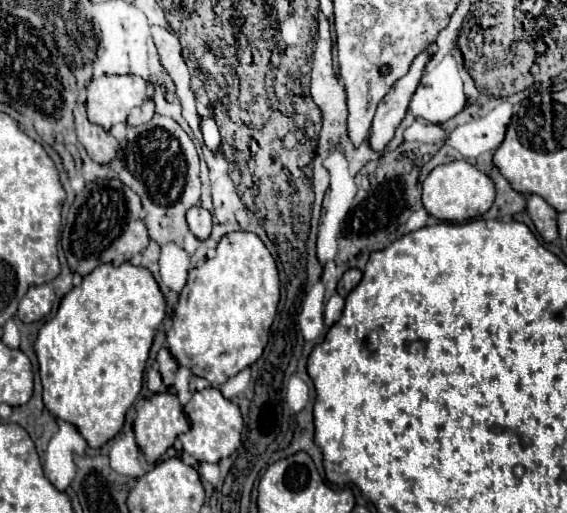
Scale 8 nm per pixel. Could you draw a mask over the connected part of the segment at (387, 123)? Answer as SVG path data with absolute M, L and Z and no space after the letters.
M423 51L421 55L417 55L415 61L411 63L409 73L405 77L401 77L379 103L373 125L371 125L371 135L369 135L369 145L373 149L381 151L393 139L395 129L399 127L399 123L403 121L403 117L407 113L411 95L415 93L415 87L419 85L419 79L421 79L423 69L429 59L431 59L429 51Z

